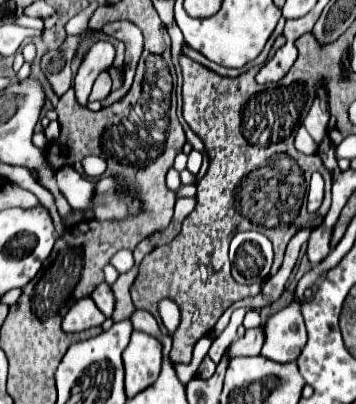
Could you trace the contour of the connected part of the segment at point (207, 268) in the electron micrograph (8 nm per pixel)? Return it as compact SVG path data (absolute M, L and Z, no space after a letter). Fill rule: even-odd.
M311 33L299 37L295 41L295 47L299 49L295 65L279 83L269 85L259 85L255 81L255 69L231 79L181 55L183 119L193 133L201 137L209 157L209 167L197 181L197 205L185 217L181 233L169 245L157 247L145 255L131 287L133 305L149 311L157 320L161 299L171 299L179 305L181 323L177 331L171 333L173 347L169 357L173 363L191 363L195 343L215 327L221 313L235 301L261 291L259 285L239 285L231 277L227 261L231 235L249 229L265 231L273 247L285 247L299 229L321 225L329 211L331 173L323 167L317 155L308 157L293 147L295 131L315 99L317 87L315 79L311 79L315 43L317 41ZM295 163L303 173L295 173ZM313 171L319 171L323 176L325 191L321 209L311 215L305 211L305 191ZM169 253L181 253L181 257L169 261Z

